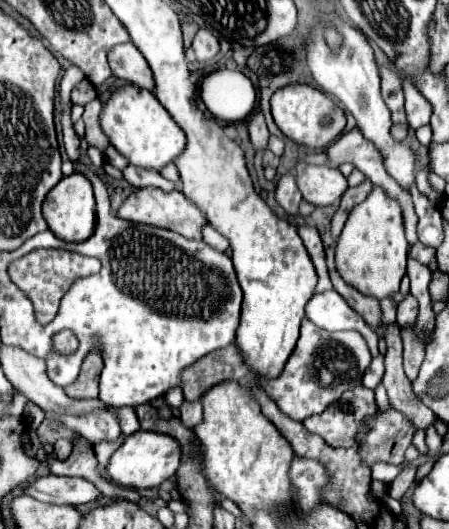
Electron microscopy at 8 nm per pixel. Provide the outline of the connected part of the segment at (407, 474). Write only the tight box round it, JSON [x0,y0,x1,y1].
[391,467,417,499]

